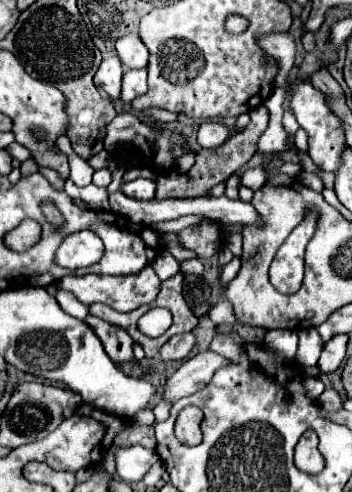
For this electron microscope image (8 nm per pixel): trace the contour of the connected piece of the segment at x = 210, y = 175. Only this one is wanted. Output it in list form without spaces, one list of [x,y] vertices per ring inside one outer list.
[[[250,113],[250,123],[244,131],[236,133],[234,137],[230,137],[222,147],[218,149],[200,149],[196,153],[196,163],[190,169],[188,175],[180,175],[180,173],[160,173],[158,181],[156,181],[156,199],[184,199],[184,197],[202,197],[206,195],[216,183],[226,181],[232,173],[236,173],[240,167],[244,167],[250,157],[256,151],[256,141],[262,135],[262,131],[266,129],[268,119],[264,117],[264,113]]]

